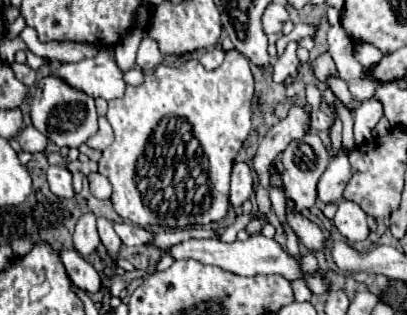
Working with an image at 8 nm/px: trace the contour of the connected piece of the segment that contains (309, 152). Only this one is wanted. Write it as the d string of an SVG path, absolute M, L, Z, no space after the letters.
M306 133L302 139L292 141L280 155L282 163L284 163L284 173L282 173L282 183L284 183L284 191L286 191L286 199L294 203L294 211L304 213L308 211L314 203L316 203L316 183L320 179L320 175L326 171L328 163L330 163L330 155L326 151L326 147L322 145L320 137L314 133Z

